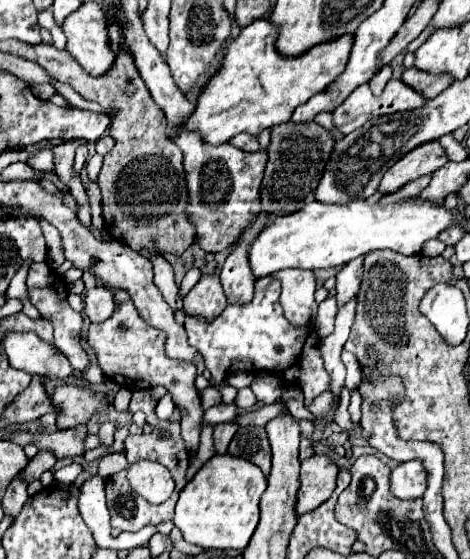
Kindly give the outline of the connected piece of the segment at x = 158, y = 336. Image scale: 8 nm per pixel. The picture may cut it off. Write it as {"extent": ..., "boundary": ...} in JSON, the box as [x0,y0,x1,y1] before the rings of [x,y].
{"extent":[88,290,204,454],"boundary":[[[116,290],[114,300],[116,300],[114,314],[100,324],[90,324],[90,328],[88,328],[88,344],[96,352],[98,366],[102,368],[102,372],[108,380],[112,380],[120,386],[126,386],[128,390],[164,386],[168,392],[172,392],[174,404],[184,412],[184,416],[180,420],[182,422],[182,438],[186,442],[188,452],[196,454],[196,450],[200,446],[200,424],[204,418],[204,410],[200,406],[200,394],[194,388],[196,366],[192,362],[180,362],[180,360],[172,360],[166,356],[166,352],[164,352],[166,334],[160,332],[158,328],[152,328],[138,316],[128,292]]]}

